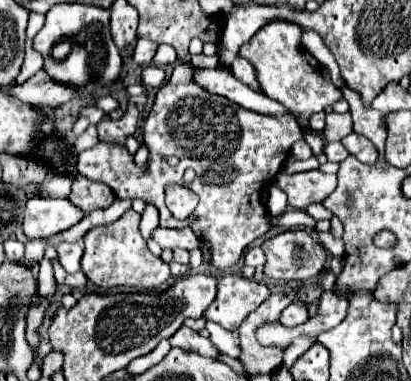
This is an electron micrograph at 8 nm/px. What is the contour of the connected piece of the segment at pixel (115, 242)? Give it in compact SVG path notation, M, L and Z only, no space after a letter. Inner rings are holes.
M128 209L118 221L102 227L94 227L84 235L84 255L82 255L82 271L86 277L102 287L104 291L116 287L116 283L124 283L138 289L150 289L160 287L166 283L170 269L160 259L154 257L140 235L140 215L134 209Z

